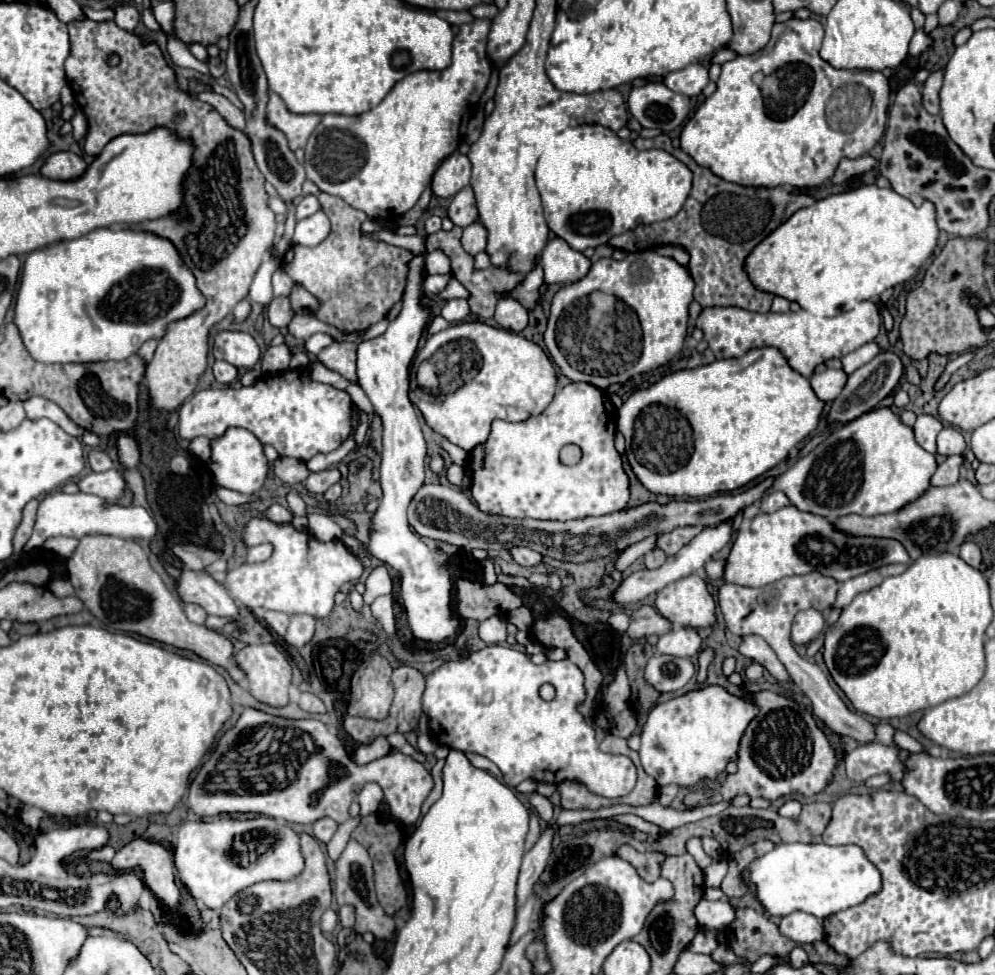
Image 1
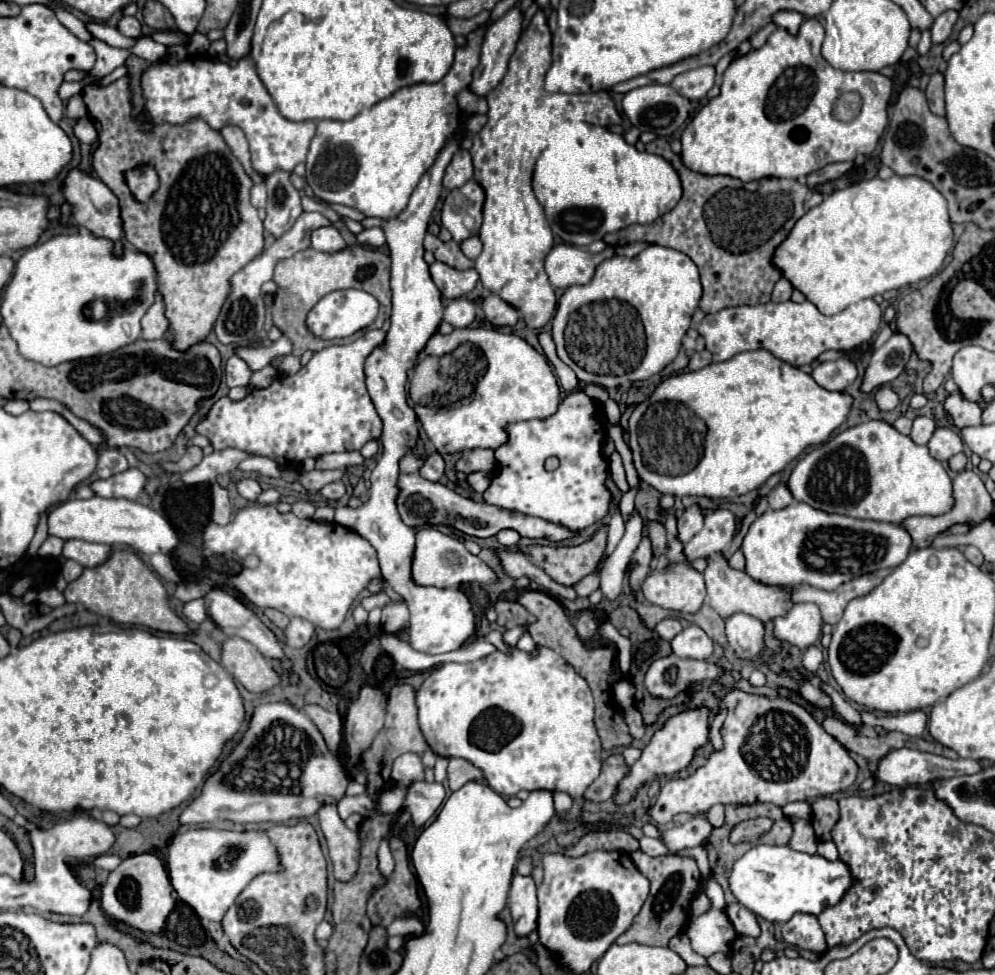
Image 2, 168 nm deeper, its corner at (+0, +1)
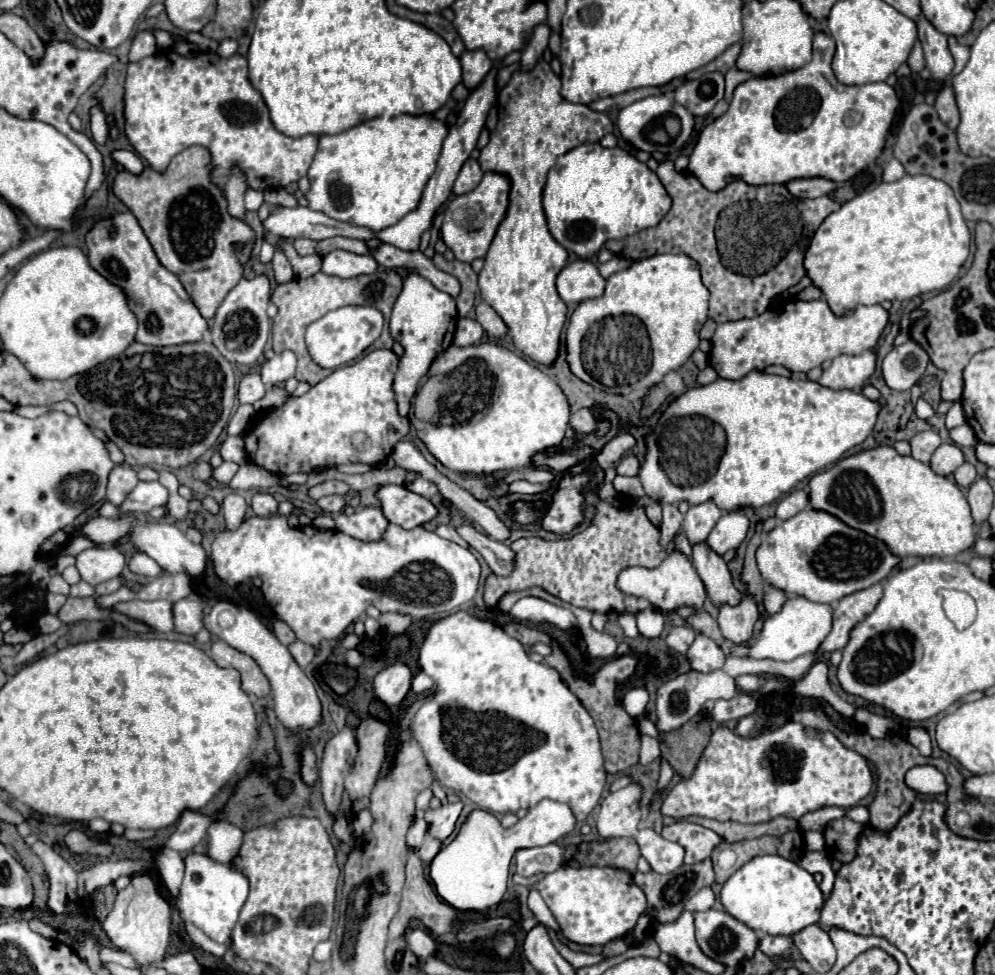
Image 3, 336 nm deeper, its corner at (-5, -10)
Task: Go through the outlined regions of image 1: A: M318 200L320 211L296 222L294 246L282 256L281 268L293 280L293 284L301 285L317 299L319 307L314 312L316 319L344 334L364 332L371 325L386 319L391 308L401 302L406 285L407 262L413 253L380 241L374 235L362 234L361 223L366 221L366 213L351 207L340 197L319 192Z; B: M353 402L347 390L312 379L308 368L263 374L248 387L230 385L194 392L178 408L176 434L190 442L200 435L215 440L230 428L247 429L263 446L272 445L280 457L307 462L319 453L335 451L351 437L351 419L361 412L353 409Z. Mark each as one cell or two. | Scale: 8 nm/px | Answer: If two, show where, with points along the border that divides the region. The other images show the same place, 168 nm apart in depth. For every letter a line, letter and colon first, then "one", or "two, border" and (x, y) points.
A: two, border (320, 210), (326, 214), (330, 222), (330, 232), (326, 238), (314, 246), (294, 244)
B: one

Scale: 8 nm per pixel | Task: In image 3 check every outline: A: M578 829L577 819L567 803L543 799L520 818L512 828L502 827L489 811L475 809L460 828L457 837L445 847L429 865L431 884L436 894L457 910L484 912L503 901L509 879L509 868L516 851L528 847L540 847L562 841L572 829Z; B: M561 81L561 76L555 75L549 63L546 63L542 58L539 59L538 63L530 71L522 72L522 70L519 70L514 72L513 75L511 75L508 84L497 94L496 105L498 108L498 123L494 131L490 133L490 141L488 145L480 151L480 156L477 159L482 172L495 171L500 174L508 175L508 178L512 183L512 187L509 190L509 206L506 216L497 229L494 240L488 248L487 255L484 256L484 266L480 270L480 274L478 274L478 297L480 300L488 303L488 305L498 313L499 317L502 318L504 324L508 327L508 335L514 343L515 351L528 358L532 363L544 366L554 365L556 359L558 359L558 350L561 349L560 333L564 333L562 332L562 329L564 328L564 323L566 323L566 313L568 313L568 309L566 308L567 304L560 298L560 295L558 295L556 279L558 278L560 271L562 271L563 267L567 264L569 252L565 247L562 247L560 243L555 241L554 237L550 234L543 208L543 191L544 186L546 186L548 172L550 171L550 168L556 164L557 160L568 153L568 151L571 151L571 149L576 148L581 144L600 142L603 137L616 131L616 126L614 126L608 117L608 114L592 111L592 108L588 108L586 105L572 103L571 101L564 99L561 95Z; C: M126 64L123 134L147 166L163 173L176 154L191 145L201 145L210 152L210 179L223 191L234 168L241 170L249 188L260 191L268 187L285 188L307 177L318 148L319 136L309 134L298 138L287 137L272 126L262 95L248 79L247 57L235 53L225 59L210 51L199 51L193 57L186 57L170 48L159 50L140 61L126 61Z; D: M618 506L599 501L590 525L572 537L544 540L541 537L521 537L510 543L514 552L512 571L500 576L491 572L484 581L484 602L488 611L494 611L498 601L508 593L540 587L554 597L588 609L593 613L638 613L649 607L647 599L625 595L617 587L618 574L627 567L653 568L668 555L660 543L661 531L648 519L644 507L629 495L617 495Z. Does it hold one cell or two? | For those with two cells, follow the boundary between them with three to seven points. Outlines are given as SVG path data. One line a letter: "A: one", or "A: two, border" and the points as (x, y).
A: one
B: one
C: one
D: one

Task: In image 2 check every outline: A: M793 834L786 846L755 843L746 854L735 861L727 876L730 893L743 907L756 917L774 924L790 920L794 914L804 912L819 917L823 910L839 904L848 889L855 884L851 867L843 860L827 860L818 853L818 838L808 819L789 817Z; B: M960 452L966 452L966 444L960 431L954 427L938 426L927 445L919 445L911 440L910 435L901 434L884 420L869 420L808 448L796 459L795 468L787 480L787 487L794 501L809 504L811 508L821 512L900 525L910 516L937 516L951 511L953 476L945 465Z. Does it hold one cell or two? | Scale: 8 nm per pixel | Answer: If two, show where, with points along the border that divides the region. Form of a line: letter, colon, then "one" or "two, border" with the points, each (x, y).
A: two, border (787, 845), (798, 851), (815, 853)
B: two, border (927, 445), (929, 452), (945, 464)

